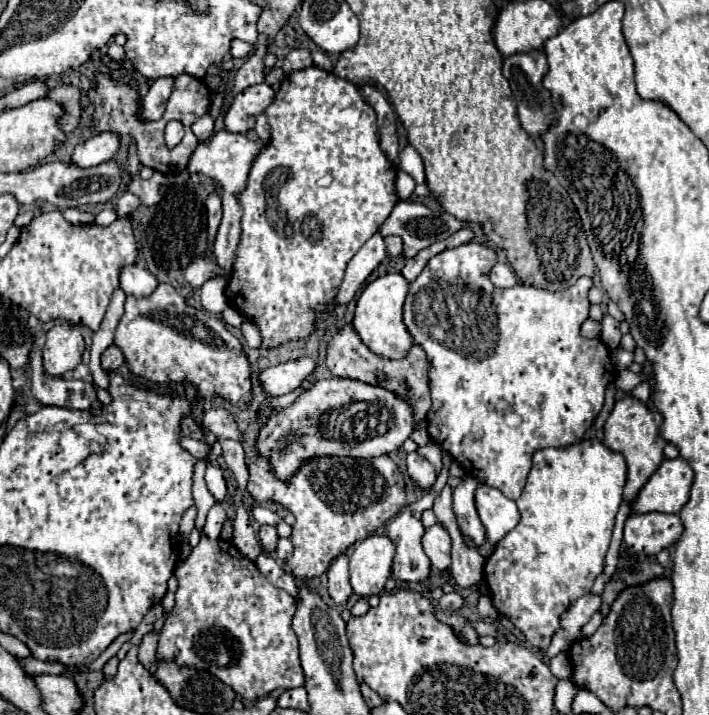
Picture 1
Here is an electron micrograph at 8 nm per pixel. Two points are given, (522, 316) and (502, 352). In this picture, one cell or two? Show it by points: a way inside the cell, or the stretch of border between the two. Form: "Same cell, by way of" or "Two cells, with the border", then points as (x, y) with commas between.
Same cell, by way of (517, 333)

